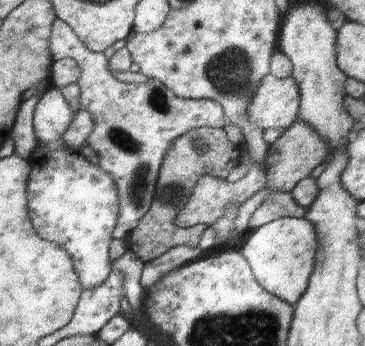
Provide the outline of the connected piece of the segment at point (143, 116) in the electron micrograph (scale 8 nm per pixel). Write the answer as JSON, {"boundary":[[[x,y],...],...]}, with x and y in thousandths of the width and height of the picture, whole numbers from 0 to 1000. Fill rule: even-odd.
{"boundary":[[[159,52],[137,98],[137,153],[153,173],[197,168],[216,188],[219,318],[249,329],[258,350],[255,379],[227,419],[268,445],[268,480],[301,497],[321,523],[326,630],[312,685],[345,688],[411,610],[441,474],[468,416],[534,370],[614,370],[622,355],[616,315],[595,289],[479,277],[444,234],[425,228],[381,240],[329,234],[304,214],[288,159],[238,145],[195,75]]]}

